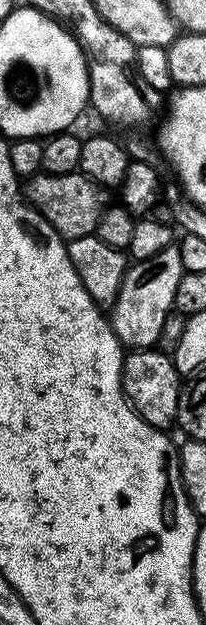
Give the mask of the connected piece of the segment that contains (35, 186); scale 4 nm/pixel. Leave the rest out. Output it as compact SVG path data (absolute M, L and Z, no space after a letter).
M38 172L24 183L23 194L29 205L44 216L47 224L51 224L51 228L55 228L55 232L66 240L94 233L107 205L106 191L80 172L75 174Z

